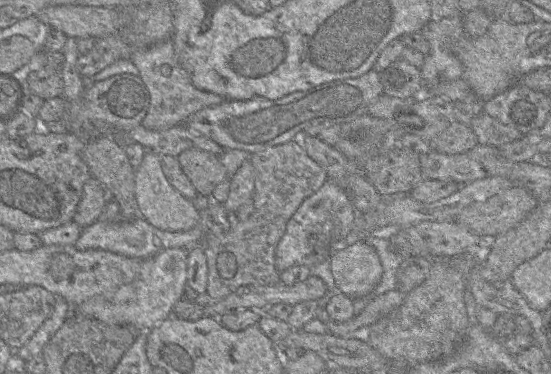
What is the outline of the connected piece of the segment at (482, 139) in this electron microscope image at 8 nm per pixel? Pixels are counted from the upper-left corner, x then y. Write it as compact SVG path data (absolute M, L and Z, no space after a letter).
M482 111L473 117L470 127L479 144L495 147L513 142L523 135L515 127L503 124Z

